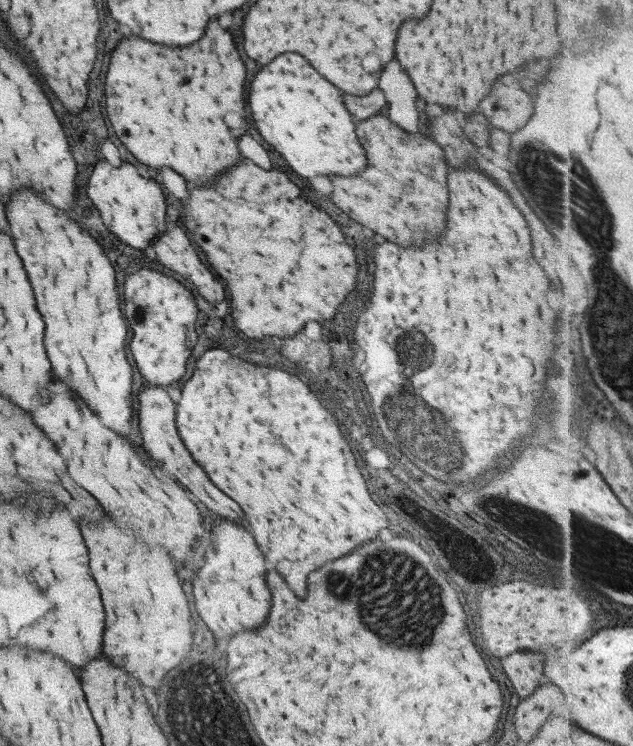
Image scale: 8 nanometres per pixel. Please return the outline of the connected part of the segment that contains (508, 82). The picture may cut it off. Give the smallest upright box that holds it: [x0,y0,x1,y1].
[480,74,534,132]

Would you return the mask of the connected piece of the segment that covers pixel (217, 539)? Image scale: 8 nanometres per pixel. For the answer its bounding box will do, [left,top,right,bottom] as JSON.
[194,516,272,638]

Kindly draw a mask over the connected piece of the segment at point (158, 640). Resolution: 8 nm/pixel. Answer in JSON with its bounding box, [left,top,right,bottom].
[80,518,192,692]

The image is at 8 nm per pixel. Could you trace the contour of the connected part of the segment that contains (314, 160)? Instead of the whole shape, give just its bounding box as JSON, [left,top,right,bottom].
[248,54,366,176]

